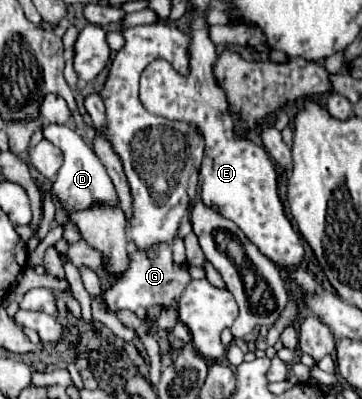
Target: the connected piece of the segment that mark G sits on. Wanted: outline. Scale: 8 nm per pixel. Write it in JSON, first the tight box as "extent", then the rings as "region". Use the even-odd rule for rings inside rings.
{"extent":[105,245,191,319],"region":[[[157,245],[157,253],[141,253],[141,249],[133,251],[129,255],[129,265],[117,281],[113,281],[105,289],[105,299],[109,307],[121,307],[131,309],[141,319],[145,317],[145,311],[155,301],[164,301],[164,307],[173,307],[178,310],[179,299],[183,293],[183,287],[191,281],[185,267],[173,265],[173,252],[169,245]]]}

